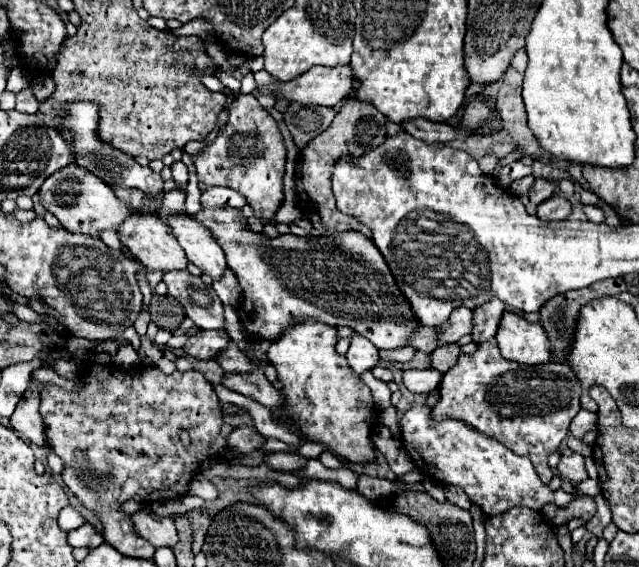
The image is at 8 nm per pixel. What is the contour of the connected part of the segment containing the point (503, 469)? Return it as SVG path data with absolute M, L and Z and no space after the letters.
M414 405L410 407L402 419L402 443L408 455L412 457L418 471L430 475L444 485L458 485L466 491L470 501L478 505L486 515L502 515L510 507L530 507L540 511L546 503L568 505L576 495L597 496L600 492L598 480L586 479L574 487L572 493L562 489L552 491L546 483L540 481L538 473L534 471L532 461L526 455L516 455L496 439L476 431L462 419L432 419L432 407L428 405Z

